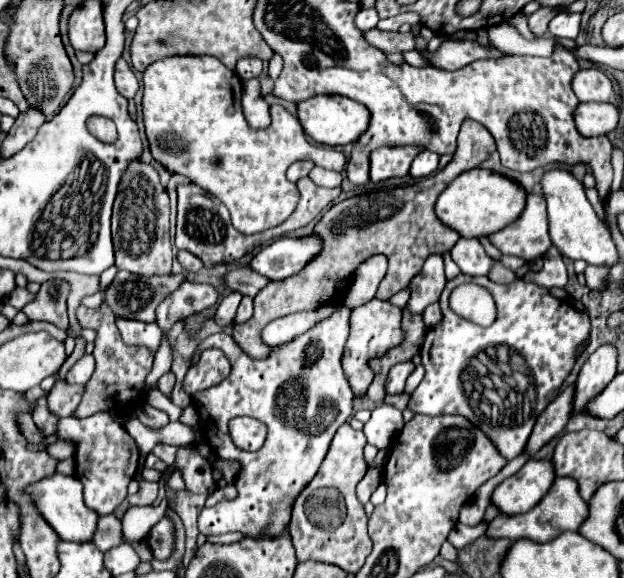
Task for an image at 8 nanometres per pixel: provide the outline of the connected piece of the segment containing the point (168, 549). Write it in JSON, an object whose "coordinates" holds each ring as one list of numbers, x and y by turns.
{"coordinates":[[170,517,160,519,144,537,144,543,150,547,154,559,168,561,176,549,176,527]]}

